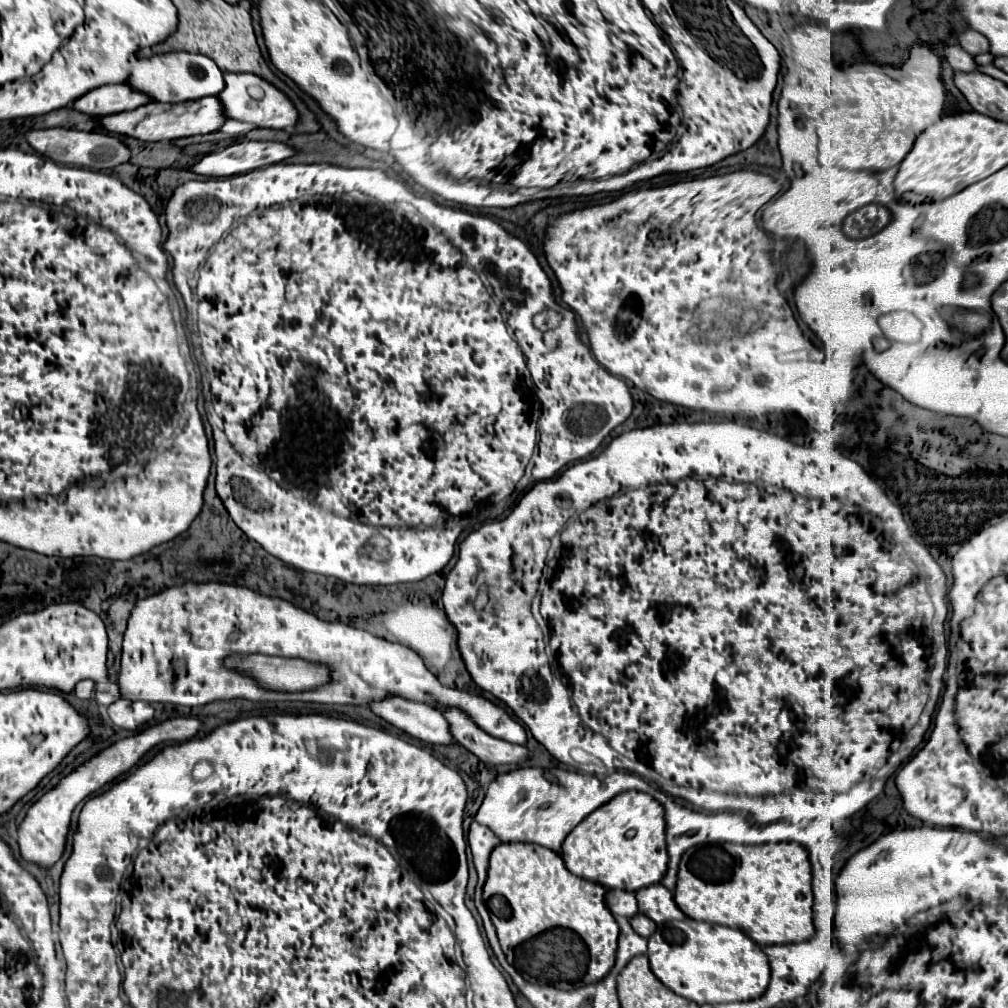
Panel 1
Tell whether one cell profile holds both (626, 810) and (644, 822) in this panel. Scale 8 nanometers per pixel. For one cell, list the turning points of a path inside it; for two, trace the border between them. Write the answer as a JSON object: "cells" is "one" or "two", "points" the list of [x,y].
{"cells":"one","points":[[634,816]]}

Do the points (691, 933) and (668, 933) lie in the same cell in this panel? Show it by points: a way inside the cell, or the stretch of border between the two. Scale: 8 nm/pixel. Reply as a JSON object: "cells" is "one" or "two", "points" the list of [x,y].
{"cells":"one","points":[[679,924]]}

